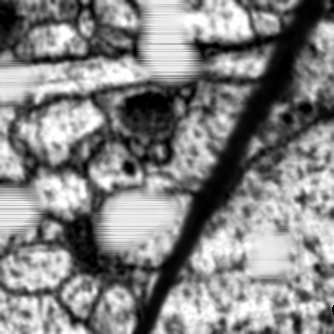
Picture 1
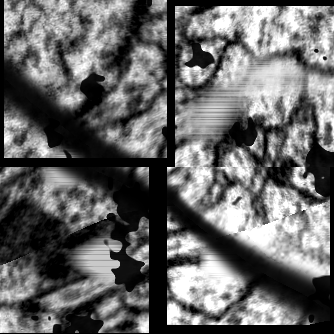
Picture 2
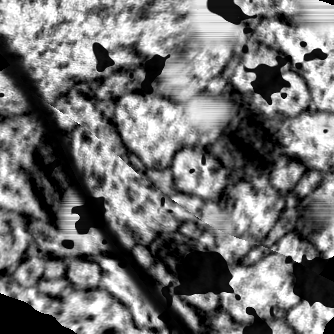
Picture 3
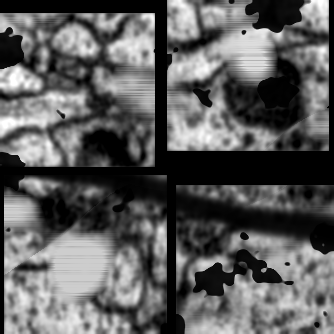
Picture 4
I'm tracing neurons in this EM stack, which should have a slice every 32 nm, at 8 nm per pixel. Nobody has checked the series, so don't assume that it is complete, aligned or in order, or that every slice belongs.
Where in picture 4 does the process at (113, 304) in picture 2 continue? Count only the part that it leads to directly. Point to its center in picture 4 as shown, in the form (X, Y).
(240, 13)

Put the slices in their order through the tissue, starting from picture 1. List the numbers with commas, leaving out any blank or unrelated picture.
1, 4, 2, 3

